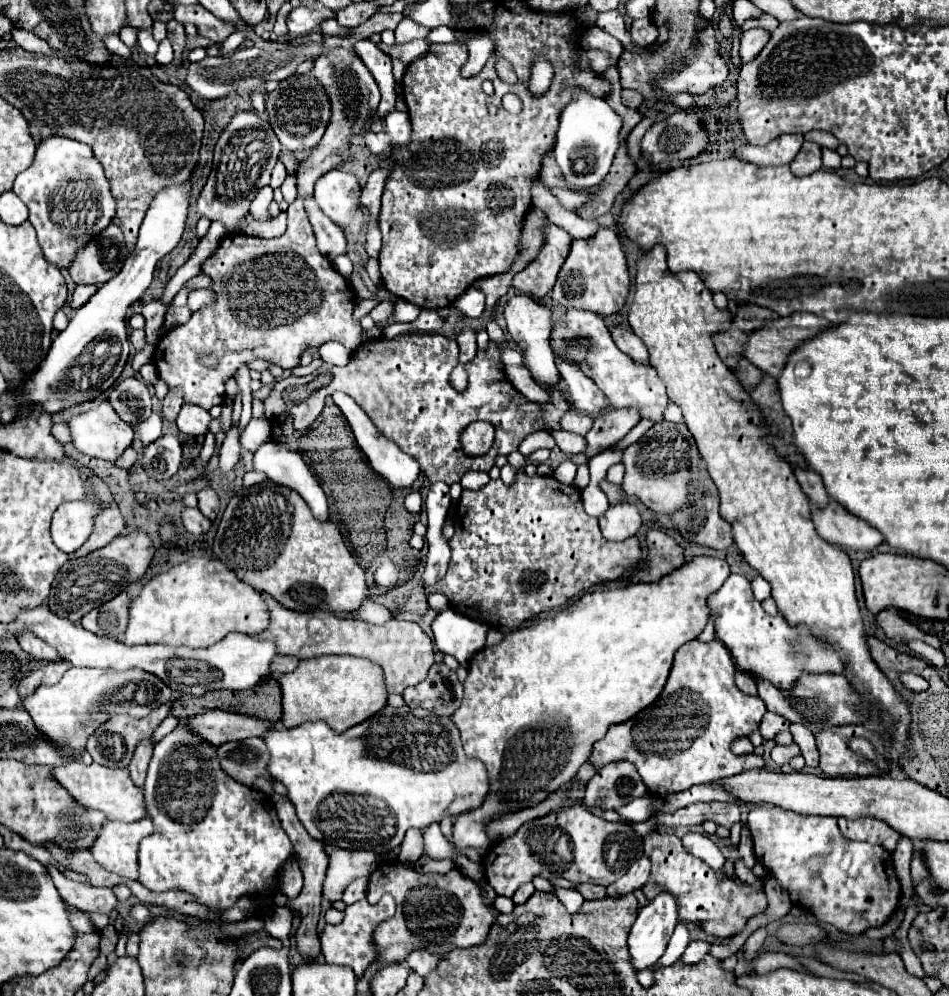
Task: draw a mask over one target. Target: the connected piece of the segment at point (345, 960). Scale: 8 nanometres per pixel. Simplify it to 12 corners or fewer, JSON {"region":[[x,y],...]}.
{"region":[[394,898],[346,906],[326,924],[326,962],[360,978],[376,956],[372,932],[394,914]]}

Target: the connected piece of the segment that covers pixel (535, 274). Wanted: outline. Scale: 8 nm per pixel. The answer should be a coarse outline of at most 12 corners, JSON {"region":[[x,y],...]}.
{"region":[[544,220],[538,256],[512,280],[516,292],[542,298],[552,290],[572,240]]}

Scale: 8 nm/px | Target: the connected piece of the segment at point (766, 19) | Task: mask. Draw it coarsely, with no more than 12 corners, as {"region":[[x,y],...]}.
{"region":[[764,14],[756,20],[746,20],[742,28],[762,28],[774,32],[780,22]]}

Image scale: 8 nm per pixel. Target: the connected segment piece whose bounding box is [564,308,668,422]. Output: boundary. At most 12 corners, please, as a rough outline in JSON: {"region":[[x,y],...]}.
{"region":[[568,308],[566,356],[612,410],[664,420],[650,364],[620,352],[600,314]]}

